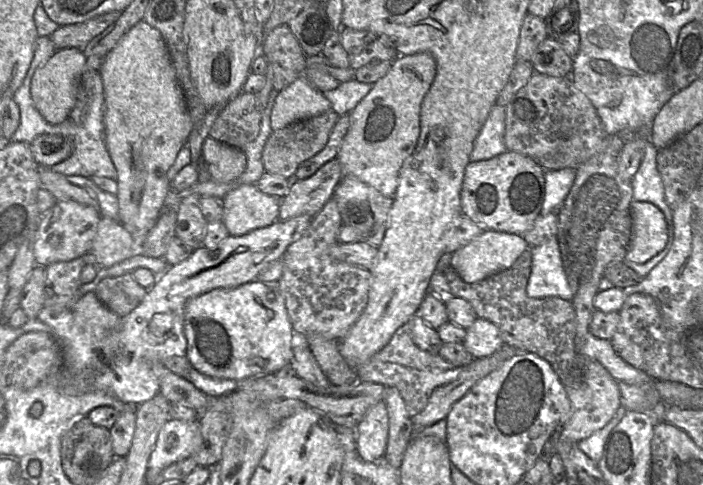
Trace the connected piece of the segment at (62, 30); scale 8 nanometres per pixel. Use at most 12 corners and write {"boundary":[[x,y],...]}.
{"boundary":[[108,12],[60,26],[49,37],[57,50],[83,50],[114,25],[121,13]]}

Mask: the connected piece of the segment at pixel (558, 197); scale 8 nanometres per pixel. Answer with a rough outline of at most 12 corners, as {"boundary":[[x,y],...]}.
{"boundary":[[576,169],[545,170],[540,214],[558,214]]}

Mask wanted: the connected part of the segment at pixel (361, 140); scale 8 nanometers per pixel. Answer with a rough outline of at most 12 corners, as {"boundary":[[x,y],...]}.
{"boundary":[[427,52],[398,56],[349,113],[336,157],[394,198],[435,79]]}

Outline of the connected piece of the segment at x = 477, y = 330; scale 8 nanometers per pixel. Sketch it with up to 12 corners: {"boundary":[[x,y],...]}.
{"boundary":[[478,317],[462,343],[473,358],[503,345],[498,326]]}

